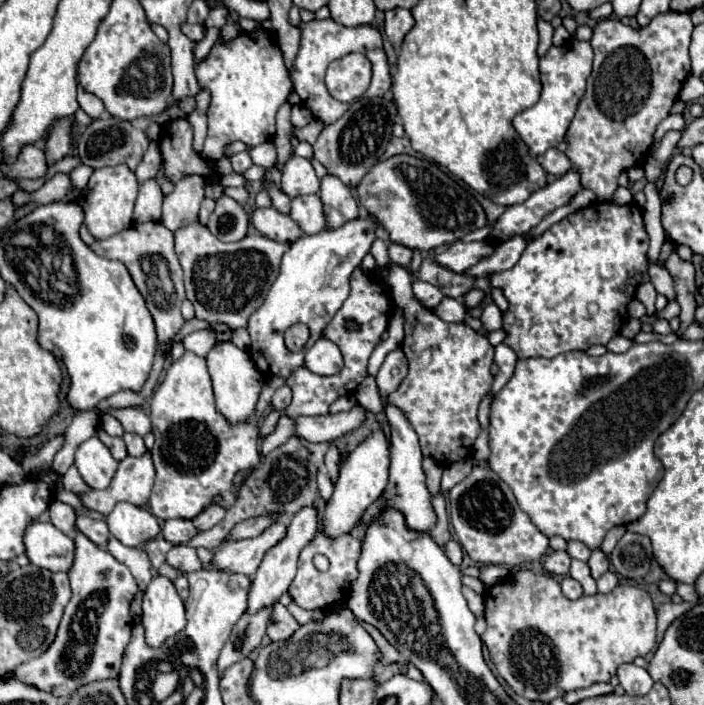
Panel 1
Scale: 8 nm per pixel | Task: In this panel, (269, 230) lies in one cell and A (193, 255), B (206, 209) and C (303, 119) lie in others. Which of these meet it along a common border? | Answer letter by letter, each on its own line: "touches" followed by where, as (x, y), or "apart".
A: touches (272, 239)
B: apart
C: apart

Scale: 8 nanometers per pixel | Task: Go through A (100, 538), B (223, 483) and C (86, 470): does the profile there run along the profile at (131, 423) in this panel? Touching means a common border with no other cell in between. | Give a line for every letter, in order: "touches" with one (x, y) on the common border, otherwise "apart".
A: apart
B: touches (150, 419)
C: apart

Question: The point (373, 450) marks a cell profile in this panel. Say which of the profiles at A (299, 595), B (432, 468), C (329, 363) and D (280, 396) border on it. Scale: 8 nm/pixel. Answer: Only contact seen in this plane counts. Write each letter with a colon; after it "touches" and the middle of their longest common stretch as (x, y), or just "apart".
A: touches (332, 537)
B: apart
C: apart
D: apart

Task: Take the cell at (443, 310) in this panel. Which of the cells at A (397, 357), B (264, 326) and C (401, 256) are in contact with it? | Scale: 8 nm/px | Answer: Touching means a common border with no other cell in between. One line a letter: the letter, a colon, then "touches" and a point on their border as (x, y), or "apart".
A: apart
B: apart
C: apart

